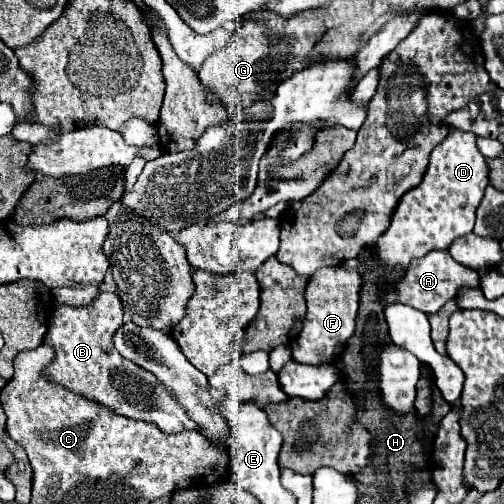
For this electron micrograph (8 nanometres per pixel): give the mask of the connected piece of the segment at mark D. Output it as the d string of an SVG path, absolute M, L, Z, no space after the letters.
M452 131L430 155L428 169L418 187L402 195L388 231L372 247L372 259L380 267L408 269L410 261L430 251L446 251L450 243L468 235L474 227L474 213L488 185L488 165L478 153L476 135Z

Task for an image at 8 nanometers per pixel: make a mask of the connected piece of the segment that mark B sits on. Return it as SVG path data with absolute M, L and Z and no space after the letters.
M100 293L88 307L56 307L50 323L46 341L54 347L56 357L46 367L46 375L62 383L64 387L80 393L92 401L102 403L118 415L150 421L158 425L164 433L178 433L182 429L198 429L194 421L190 421L184 409L174 401L174 397L166 391L166 387L148 371L140 369L136 363L124 359L116 349L112 335L124 323L122 303L116 293Z

